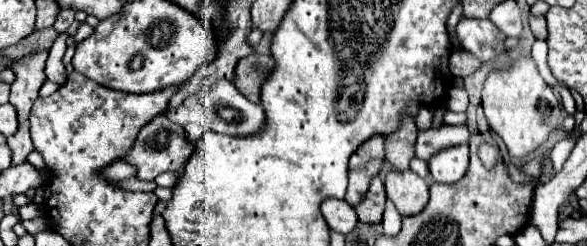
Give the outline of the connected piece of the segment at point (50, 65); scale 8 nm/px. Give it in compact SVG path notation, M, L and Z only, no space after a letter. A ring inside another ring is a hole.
M67 33L59 35L49 51L49 57L47 57L47 67L45 67L45 75L51 83L57 83L57 85L65 85L67 81L67 75L65 75L65 67L61 63L63 59L63 53L65 53L65 41L67 41Z

